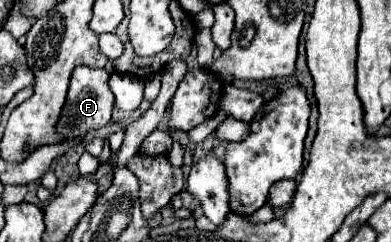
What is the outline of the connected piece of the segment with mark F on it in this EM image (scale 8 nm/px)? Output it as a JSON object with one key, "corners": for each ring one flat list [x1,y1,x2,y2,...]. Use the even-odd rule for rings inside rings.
{"corners":[[77,67,71,75,69,95,63,109,63,121,59,123,59,131,65,139,75,139,91,129,105,127,111,119,113,111,113,93,107,87,109,73,105,69,91,69,91,67]]}

